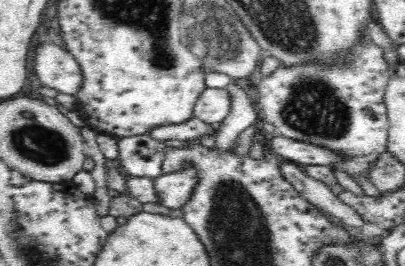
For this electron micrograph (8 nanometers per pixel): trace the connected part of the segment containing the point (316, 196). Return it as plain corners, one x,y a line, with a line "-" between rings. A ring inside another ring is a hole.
280,158
278,167
300,196
319,210
334,215
344,224
357,229
365,224
364,220
353,209
343,204
324,182
307,175
303,169
299,168
299,164

